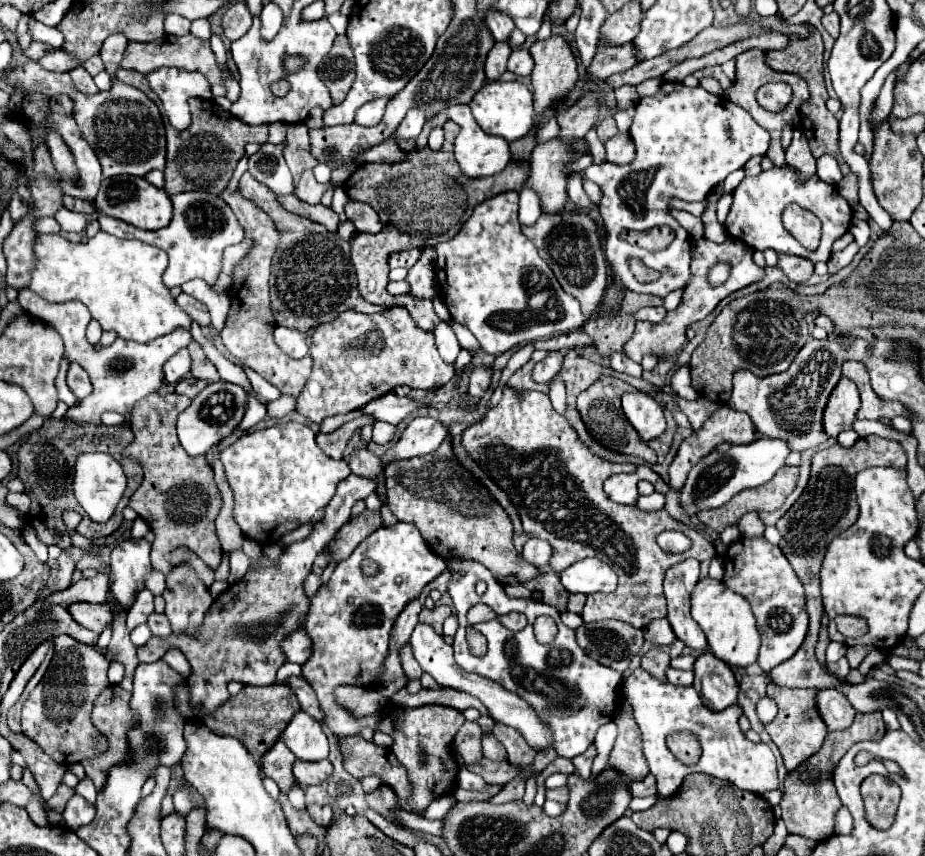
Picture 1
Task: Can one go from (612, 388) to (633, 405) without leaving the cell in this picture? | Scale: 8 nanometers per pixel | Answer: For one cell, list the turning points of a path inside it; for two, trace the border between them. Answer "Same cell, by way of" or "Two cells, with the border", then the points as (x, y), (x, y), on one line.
Two cells, with the border (637, 391), (626, 393), (622, 397), (621, 404), (623, 414), (626, 415), (631, 426), (634, 426), (638, 433)

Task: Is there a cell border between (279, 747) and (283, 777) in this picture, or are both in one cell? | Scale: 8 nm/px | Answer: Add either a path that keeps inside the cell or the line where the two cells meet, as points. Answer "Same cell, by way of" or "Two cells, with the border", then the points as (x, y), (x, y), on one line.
Same cell, by way of (285, 770)

